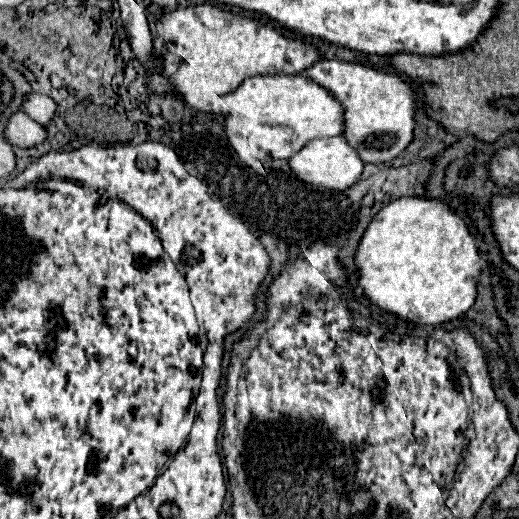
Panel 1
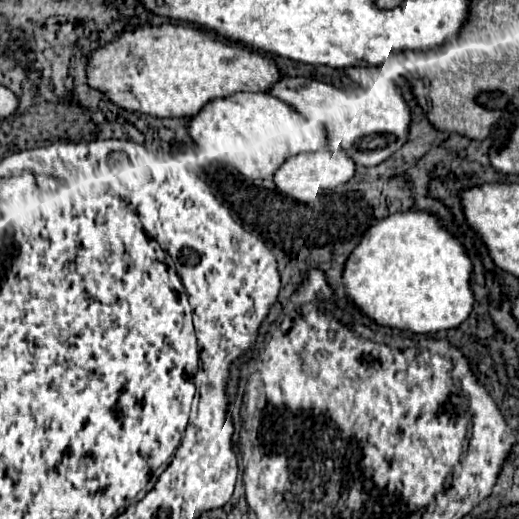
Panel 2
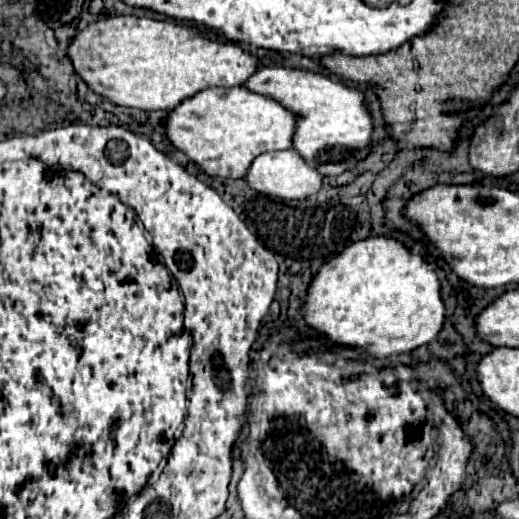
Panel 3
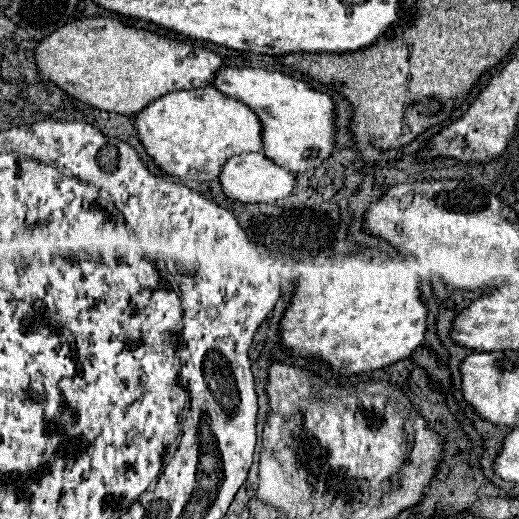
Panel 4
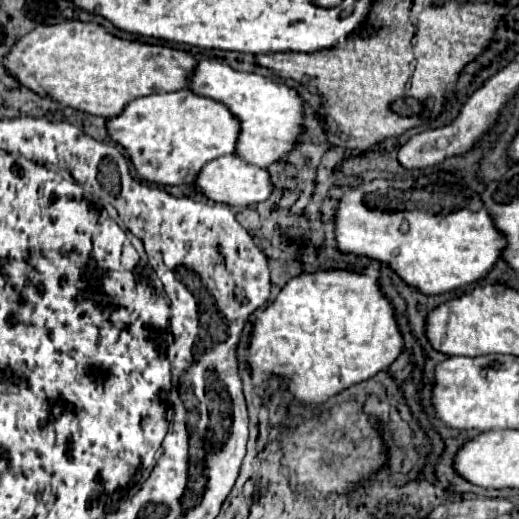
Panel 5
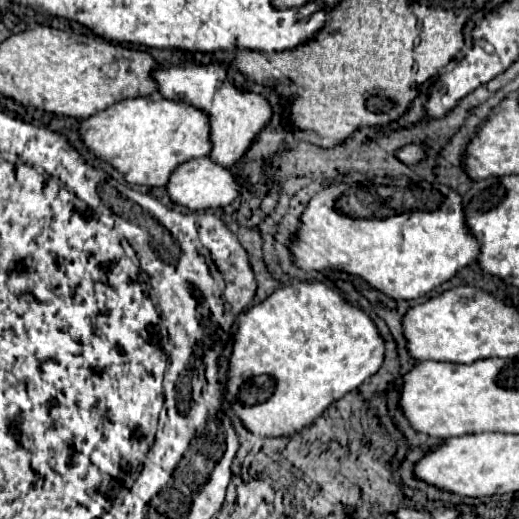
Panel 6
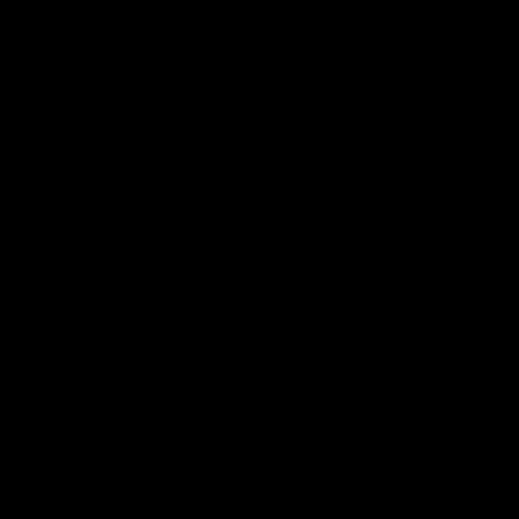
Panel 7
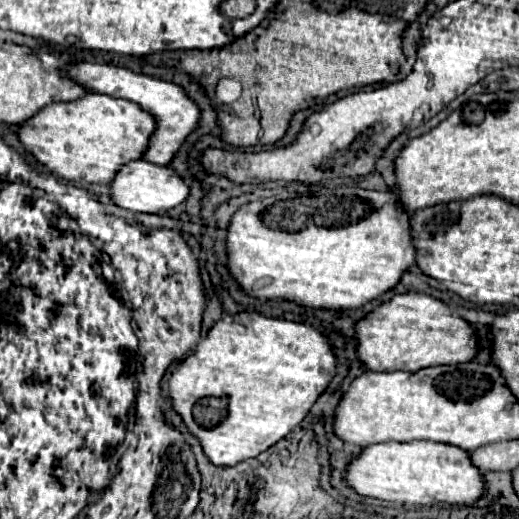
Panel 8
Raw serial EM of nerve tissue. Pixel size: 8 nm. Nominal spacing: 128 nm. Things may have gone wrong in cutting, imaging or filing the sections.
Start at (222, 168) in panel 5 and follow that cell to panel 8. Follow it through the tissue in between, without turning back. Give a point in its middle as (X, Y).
(140, 188)

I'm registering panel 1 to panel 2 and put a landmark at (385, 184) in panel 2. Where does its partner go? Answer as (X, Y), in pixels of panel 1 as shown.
(370, 185)

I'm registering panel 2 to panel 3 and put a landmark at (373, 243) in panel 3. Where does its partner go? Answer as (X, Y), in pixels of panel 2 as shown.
(382, 233)

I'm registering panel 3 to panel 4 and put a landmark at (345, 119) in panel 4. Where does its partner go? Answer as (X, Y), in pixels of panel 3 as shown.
(349, 119)

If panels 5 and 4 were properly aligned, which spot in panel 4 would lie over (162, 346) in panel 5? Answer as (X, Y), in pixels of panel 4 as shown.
(166, 346)

